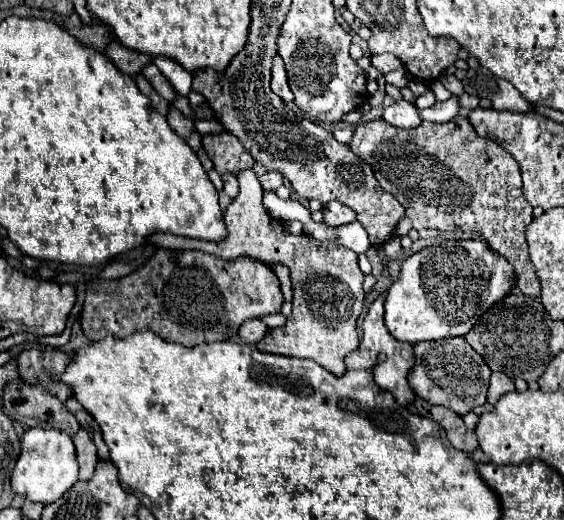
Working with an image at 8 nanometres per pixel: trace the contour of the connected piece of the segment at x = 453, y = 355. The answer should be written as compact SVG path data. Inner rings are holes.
M443 338L415 344L415 368L409 374L409 384L419 398L427 400L427 404L445 406L463 416L475 406L483 406L487 402L489 376L489 366L463 338Z

